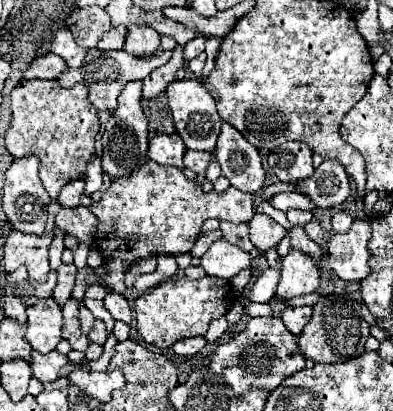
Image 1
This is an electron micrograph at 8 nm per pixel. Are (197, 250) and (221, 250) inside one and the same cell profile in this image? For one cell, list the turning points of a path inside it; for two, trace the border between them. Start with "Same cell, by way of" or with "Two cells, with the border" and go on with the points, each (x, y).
Two cells, with the border (201, 258), (204, 256), (204, 253), (206, 253), (206, 251), (208, 251), (208, 249), (216, 241), (219, 241), (222, 238)

